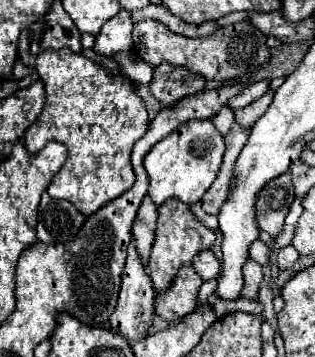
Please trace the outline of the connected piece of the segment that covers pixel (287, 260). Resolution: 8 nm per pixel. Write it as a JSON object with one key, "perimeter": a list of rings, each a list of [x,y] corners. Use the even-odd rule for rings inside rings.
{"perimeter":[[[285,246],[285,248],[281,248],[279,254],[277,254],[279,268],[281,268],[281,270],[291,268],[291,266],[297,262],[297,258],[299,258],[299,254],[297,254],[297,250],[293,250],[293,246]]]}

